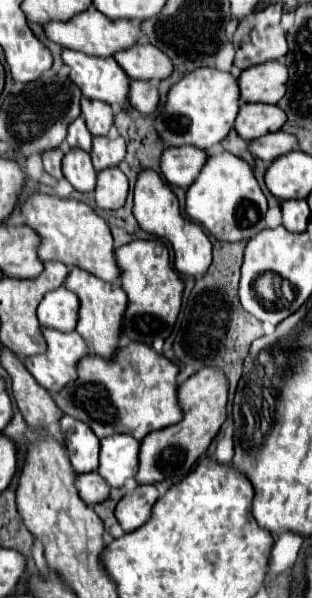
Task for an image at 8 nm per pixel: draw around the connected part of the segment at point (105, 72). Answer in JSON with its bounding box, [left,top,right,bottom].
[62,51,128,103]

